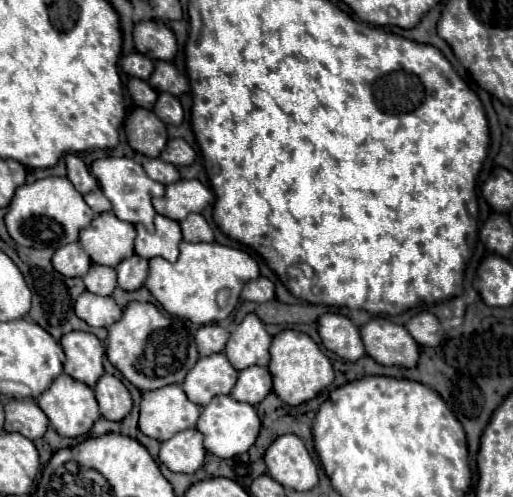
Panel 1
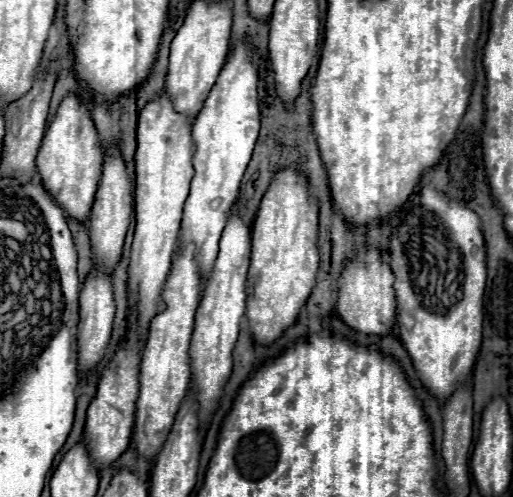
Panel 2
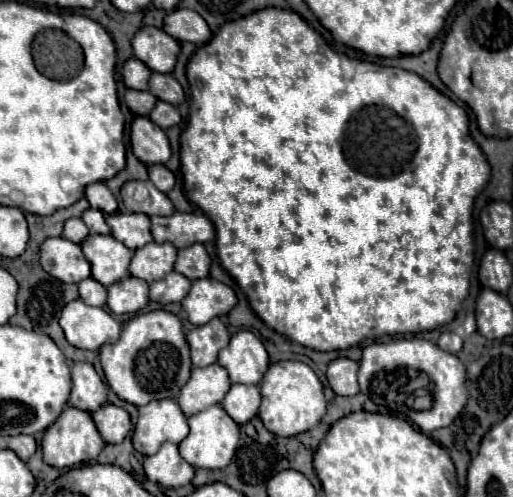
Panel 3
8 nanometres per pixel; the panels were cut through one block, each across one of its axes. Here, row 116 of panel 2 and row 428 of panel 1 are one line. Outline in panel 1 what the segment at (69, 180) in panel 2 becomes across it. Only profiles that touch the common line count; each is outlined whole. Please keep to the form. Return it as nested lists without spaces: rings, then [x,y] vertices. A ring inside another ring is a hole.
[[[60,374],[52,386],[36,400],[36,404],[40,406],[40,410],[48,416],[52,428],[66,438],[76,438],[76,436],[84,436],[90,432],[90,428],[94,426],[94,422],[100,418],[98,412],[98,402],[96,396],[92,392],[92,388],[88,388],[86,384],[70,378],[68,374]]]

